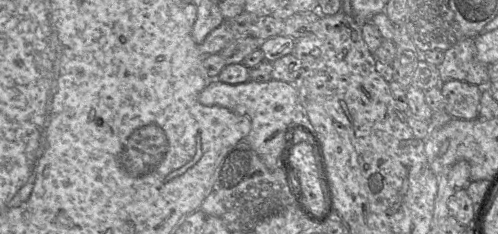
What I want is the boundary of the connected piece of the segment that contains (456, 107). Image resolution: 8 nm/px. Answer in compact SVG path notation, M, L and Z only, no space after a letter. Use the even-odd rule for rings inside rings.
M451 80L440 85L445 111L452 119L473 120L479 116L482 87Z

